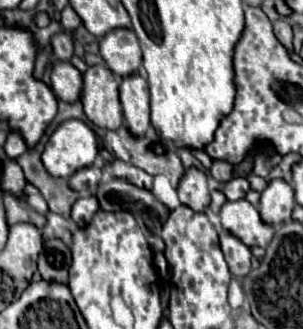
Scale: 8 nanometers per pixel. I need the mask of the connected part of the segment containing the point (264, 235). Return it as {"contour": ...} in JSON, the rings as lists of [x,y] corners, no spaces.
{"contour":[[[245,198],[235,202],[225,202],[221,206],[219,218],[223,230],[231,232],[233,236],[239,236],[239,240],[243,240],[243,244],[247,244],[249,248],[253,246],[265,248],[275,232],[273,226],[261,222],[259,210]]]}

